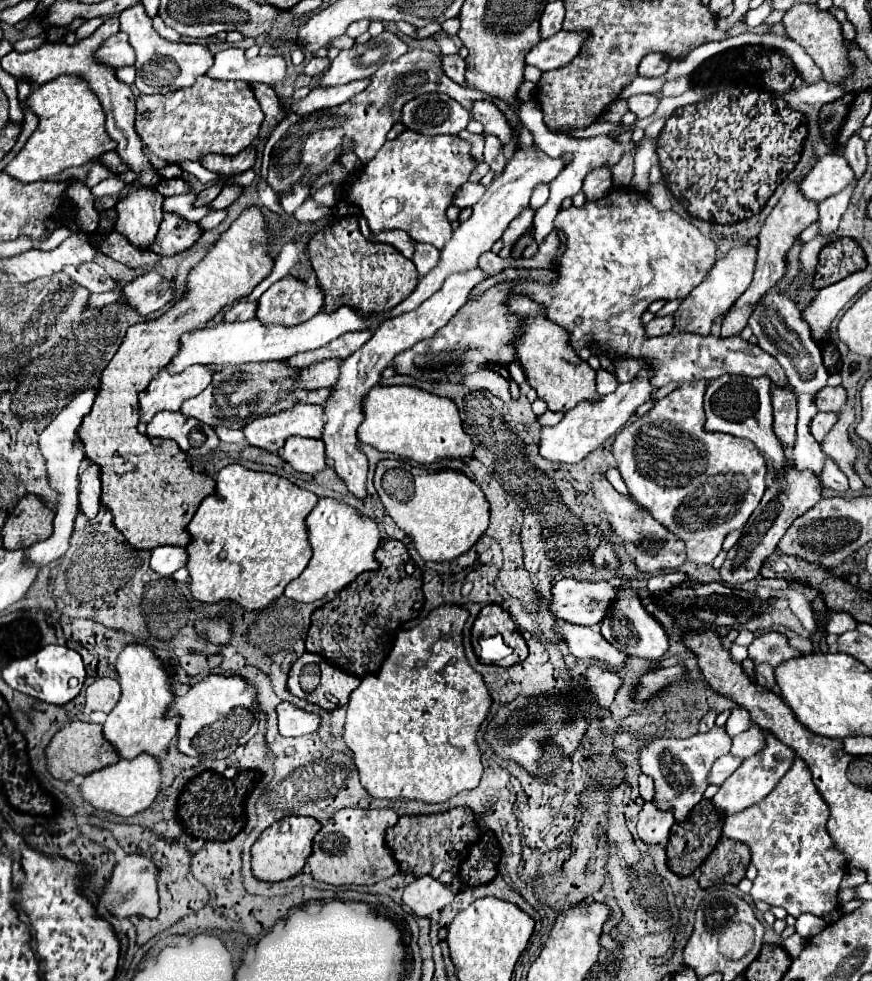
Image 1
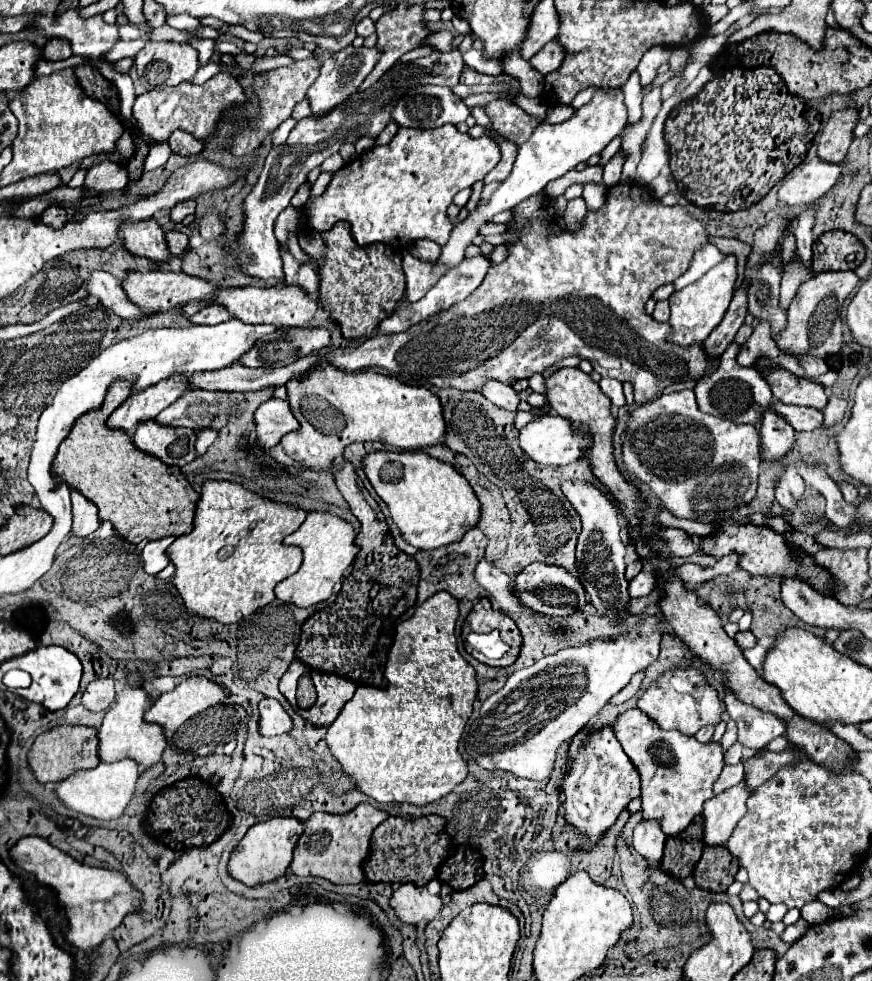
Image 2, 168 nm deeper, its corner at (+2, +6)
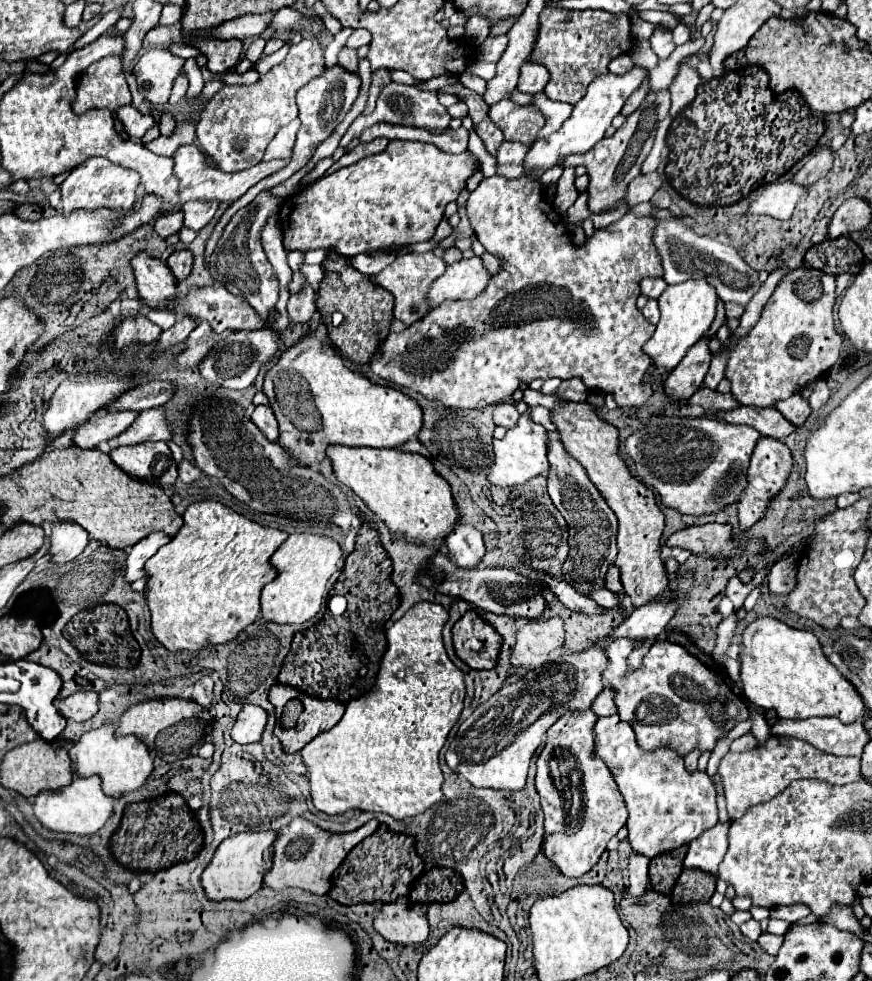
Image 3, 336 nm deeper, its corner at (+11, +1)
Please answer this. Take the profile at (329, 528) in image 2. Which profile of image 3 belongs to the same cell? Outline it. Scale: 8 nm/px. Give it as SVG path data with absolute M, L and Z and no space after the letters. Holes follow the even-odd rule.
M312 533L290 535L280 545L280 549L276 549L276 553L270 559L272 567L276 567L278 575L272 583L268 583L262 589L260 615L266 621L278 623L278 625L300 625L300 623L306 623L308 619L312 619L322 607L326 581L338 569L340 557L342 557L340 545L336 541L332 541L330 537L320 537L320 535L312 535Z

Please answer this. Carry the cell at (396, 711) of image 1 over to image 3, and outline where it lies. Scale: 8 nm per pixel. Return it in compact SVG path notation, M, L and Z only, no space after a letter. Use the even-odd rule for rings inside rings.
M422 601L414 605L388 631L388 649L382 657L374 689L346 705L344 717L330 731L324 731L310 741L302 751L302 761L308 769L310 795L318 811L340 815L350 809L386 813L398 821L414 817L430 809L442 799L442 771L438 763L440 749L456 725L464 701L464 673L448 659L442 643L442 627L448 621L448 611L442 605Z

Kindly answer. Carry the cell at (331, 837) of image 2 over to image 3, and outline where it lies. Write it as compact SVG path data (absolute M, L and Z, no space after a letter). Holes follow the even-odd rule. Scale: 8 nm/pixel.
M302 817L292 819L286 829L278 831L278 837L272 845L274 859L270 871L264 877L264 885L274 891L282 891L286 887L300 887L314 895L326 895L332 887L332 873L362 839L366 839L370 833L376 831L376 827L378 821L372 819L352 833L328 833Z

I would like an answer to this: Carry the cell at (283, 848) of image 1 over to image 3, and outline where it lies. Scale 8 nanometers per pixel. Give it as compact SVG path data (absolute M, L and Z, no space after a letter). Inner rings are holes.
M260 831L260 833L236 833L228 839L224 839L210 865L204 869L200 883L204 887L204 893L210 901L244 901L250 895L254 895L262 887L262 877L272 865L272 843L276 839L274 831Z

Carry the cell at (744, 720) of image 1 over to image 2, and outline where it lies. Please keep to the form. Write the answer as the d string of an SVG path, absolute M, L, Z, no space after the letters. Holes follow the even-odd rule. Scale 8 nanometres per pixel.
M729 720L729 722L727 722L727 730L725 730L723 738L721 738L721 744L723 744L723 748L727 750L727 748L733 746L735 742L737 742L737 728L735 728L735 722Z

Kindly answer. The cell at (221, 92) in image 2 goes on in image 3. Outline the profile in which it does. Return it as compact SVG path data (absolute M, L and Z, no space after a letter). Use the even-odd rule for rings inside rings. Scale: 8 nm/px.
M132 105L120 107L120 109L116 111L116 117L122 121L124 131L128 133L130 139L140 139L140 137L154 125L152 115L142 115L142 113L136 111Z

